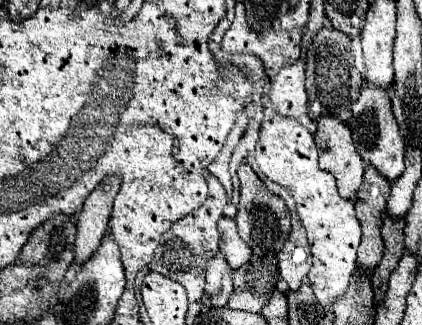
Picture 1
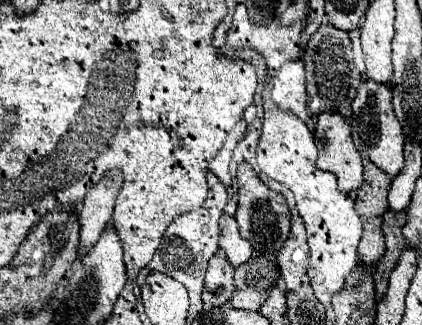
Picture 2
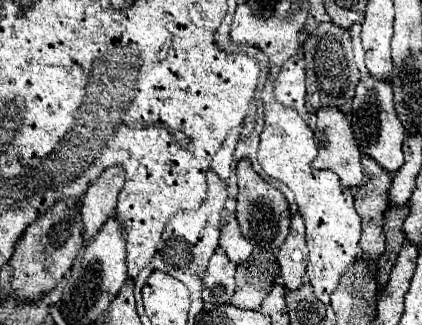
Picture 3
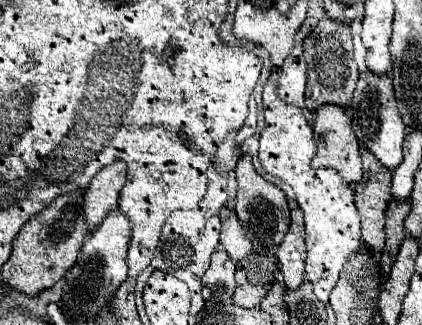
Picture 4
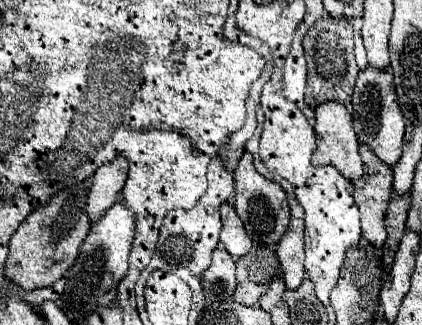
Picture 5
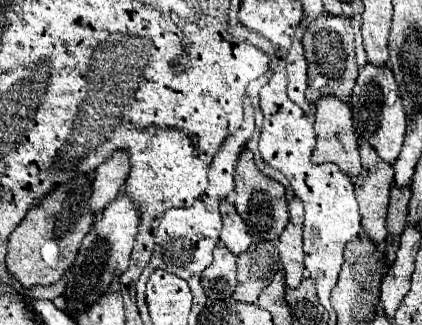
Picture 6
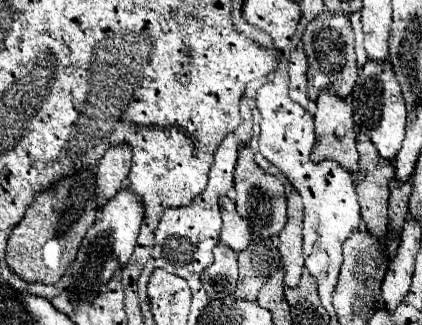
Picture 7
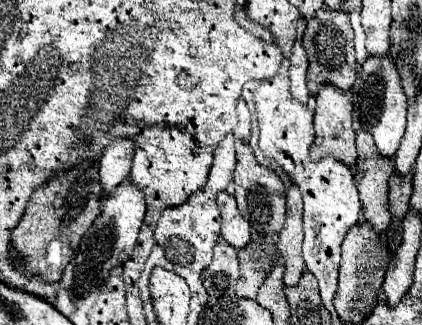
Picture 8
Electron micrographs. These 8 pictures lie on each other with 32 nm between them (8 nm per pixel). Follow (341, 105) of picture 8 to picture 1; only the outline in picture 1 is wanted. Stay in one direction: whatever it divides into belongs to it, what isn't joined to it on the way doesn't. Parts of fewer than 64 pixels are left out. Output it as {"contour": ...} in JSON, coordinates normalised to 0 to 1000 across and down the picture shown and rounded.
{"contour":[[[758,357],[744,425],[758,474],[754,511],[791,535],[801,591],[829,609],[853,578],[863,535],[863,498],[839,455],[829,394],[796,357]]]}

